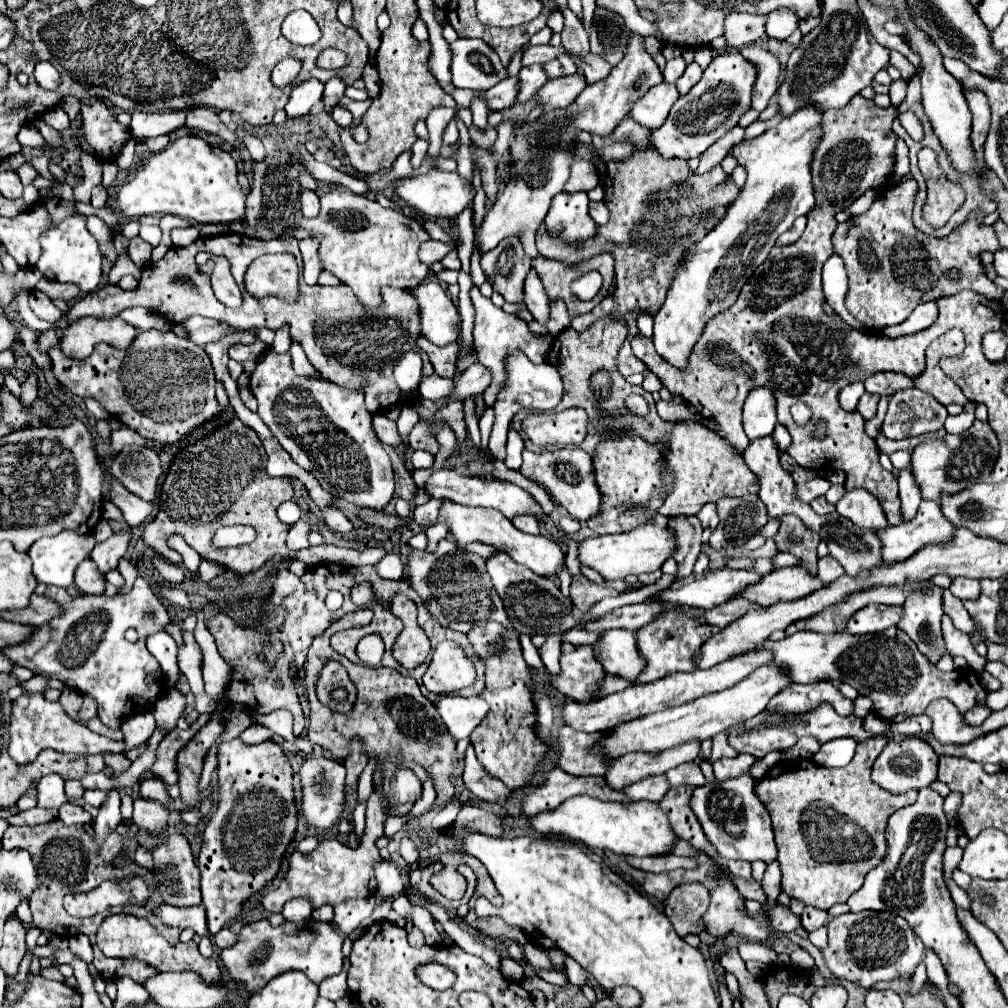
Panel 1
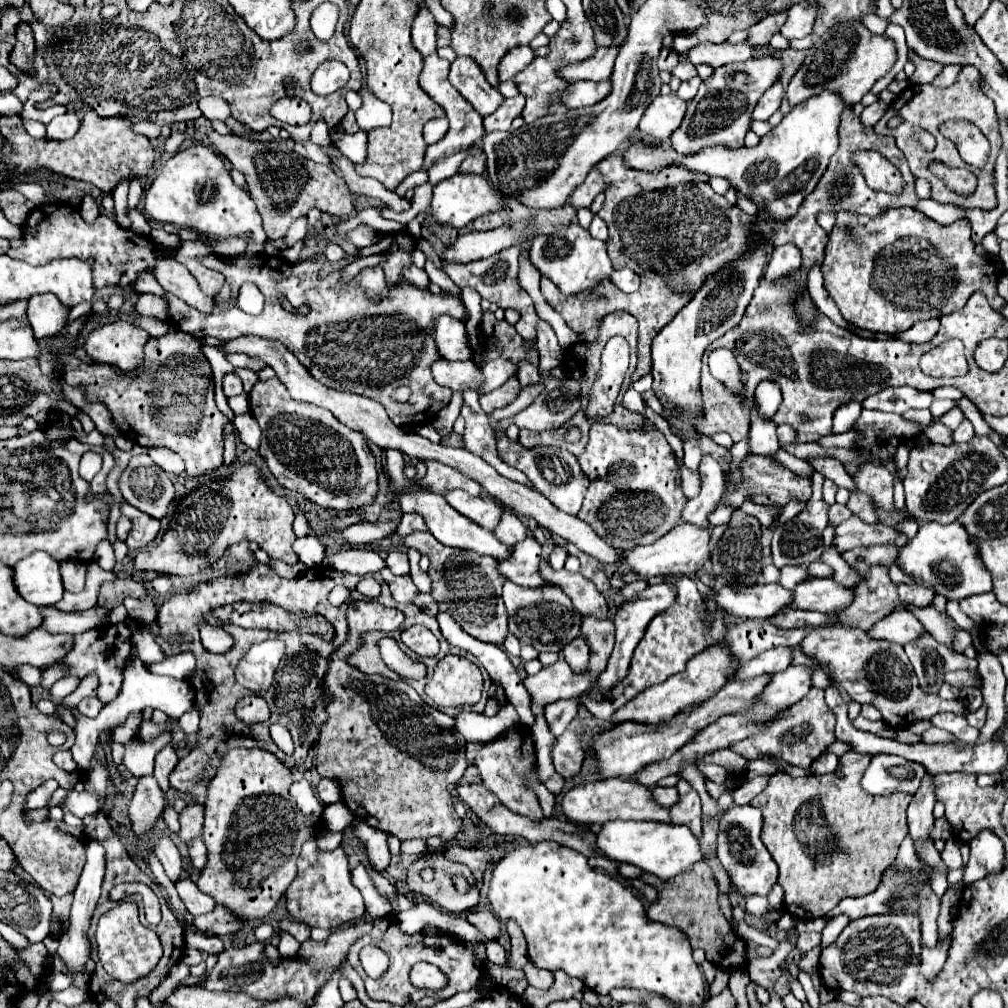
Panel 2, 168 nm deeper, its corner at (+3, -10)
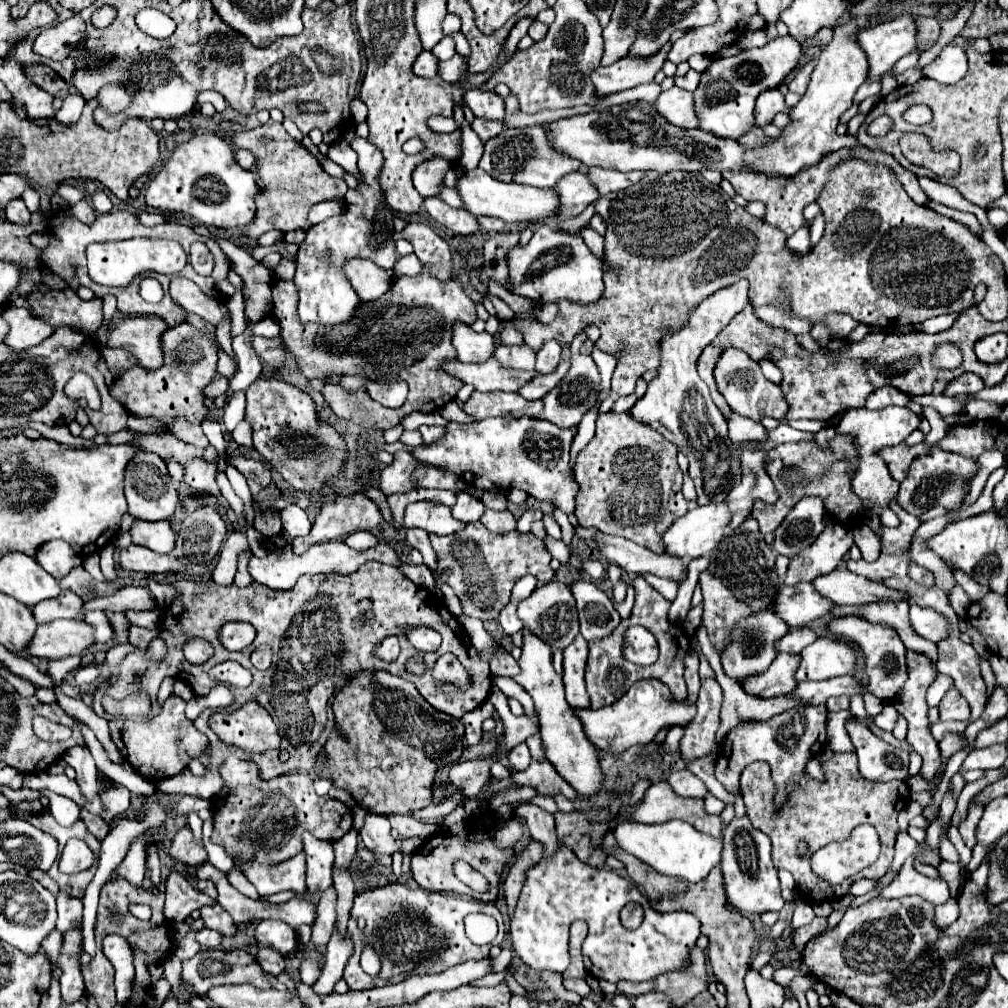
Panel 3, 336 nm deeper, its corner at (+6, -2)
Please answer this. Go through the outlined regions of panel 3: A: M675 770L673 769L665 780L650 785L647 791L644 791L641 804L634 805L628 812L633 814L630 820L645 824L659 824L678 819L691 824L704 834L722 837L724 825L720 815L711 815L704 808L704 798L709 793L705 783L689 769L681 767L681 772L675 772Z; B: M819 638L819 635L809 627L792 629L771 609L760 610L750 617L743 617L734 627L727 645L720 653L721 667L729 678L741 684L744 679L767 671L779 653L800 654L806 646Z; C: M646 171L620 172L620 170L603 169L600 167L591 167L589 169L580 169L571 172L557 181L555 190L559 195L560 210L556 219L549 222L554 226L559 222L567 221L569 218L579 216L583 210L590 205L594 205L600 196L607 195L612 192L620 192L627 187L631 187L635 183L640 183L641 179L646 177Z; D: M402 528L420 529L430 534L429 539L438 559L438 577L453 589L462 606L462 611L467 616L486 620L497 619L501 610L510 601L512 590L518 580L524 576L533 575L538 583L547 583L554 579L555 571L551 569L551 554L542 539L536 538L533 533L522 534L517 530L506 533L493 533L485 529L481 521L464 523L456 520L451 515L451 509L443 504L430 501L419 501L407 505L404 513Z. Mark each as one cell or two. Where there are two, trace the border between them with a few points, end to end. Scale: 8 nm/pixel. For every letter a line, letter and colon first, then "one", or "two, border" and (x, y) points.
A: two, border (664, 780), (680, 795), (703, 799)
B: two, border (792, 630), (787, 632), (775, 644), (775, 647), (780, 652)
C: two, border (585, 169), (587, 176), (600, 195)
D: two, border (466, 523), (454, 533), (439, 535), (432, 532), (430, 534)

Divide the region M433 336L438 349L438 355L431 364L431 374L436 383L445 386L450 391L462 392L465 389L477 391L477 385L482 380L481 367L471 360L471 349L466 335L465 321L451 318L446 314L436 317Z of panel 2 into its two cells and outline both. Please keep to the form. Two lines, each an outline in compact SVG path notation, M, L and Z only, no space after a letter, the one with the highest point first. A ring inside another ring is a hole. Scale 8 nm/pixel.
M446 314L436 317L433 336L441 358L451 361L471 359L471 349L466 335L465 321Z
M437 358L431 364L431 374L438 385L460 393L465 389L477 391L477 385L482 380L481 367L471 359L451 361Z

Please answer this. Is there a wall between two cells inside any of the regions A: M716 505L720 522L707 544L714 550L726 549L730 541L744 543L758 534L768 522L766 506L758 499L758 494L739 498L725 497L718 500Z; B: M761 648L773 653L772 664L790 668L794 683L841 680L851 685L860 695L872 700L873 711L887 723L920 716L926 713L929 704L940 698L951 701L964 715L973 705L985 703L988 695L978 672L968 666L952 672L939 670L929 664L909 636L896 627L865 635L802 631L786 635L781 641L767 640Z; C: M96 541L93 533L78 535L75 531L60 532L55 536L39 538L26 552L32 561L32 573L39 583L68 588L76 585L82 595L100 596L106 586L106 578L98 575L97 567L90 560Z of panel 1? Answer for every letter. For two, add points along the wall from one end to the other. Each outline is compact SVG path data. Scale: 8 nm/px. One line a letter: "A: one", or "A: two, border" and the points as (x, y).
A: one
B: one
C: two, border (89, 558), (86, 557), (74, 569), (74, 584)

